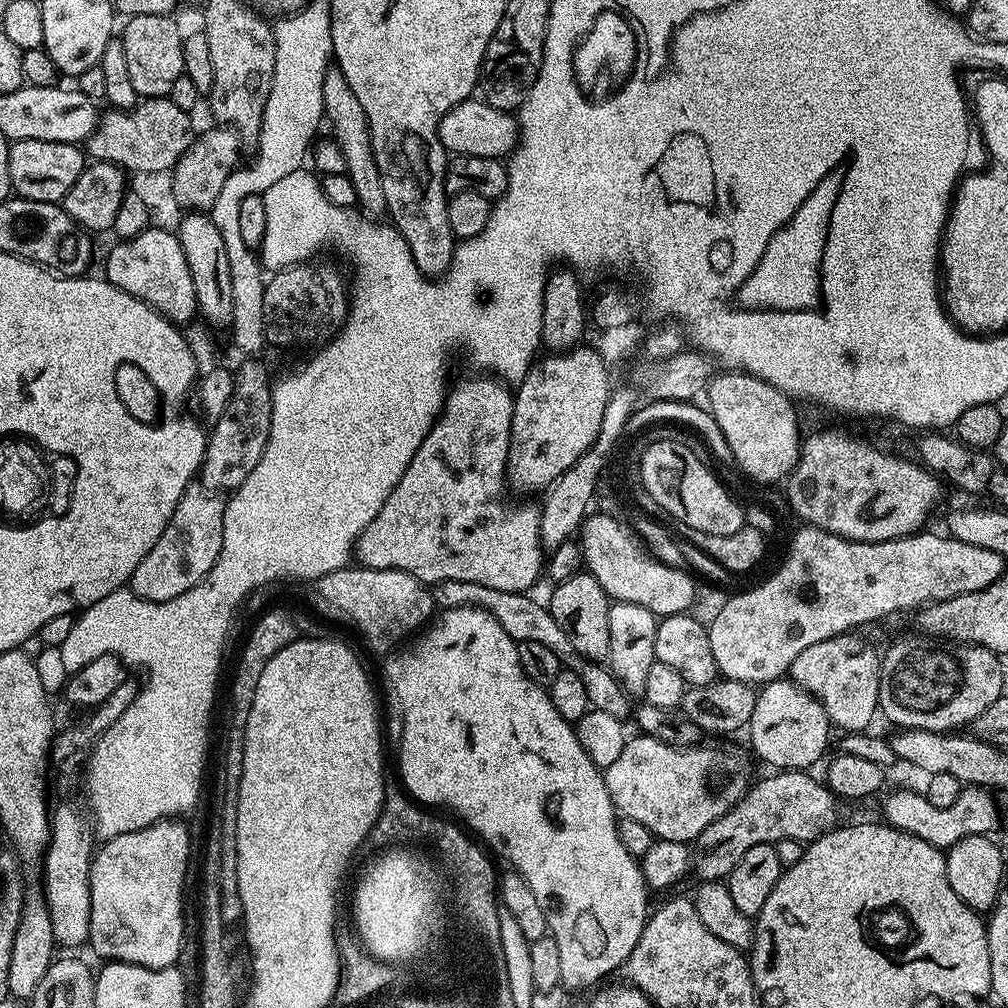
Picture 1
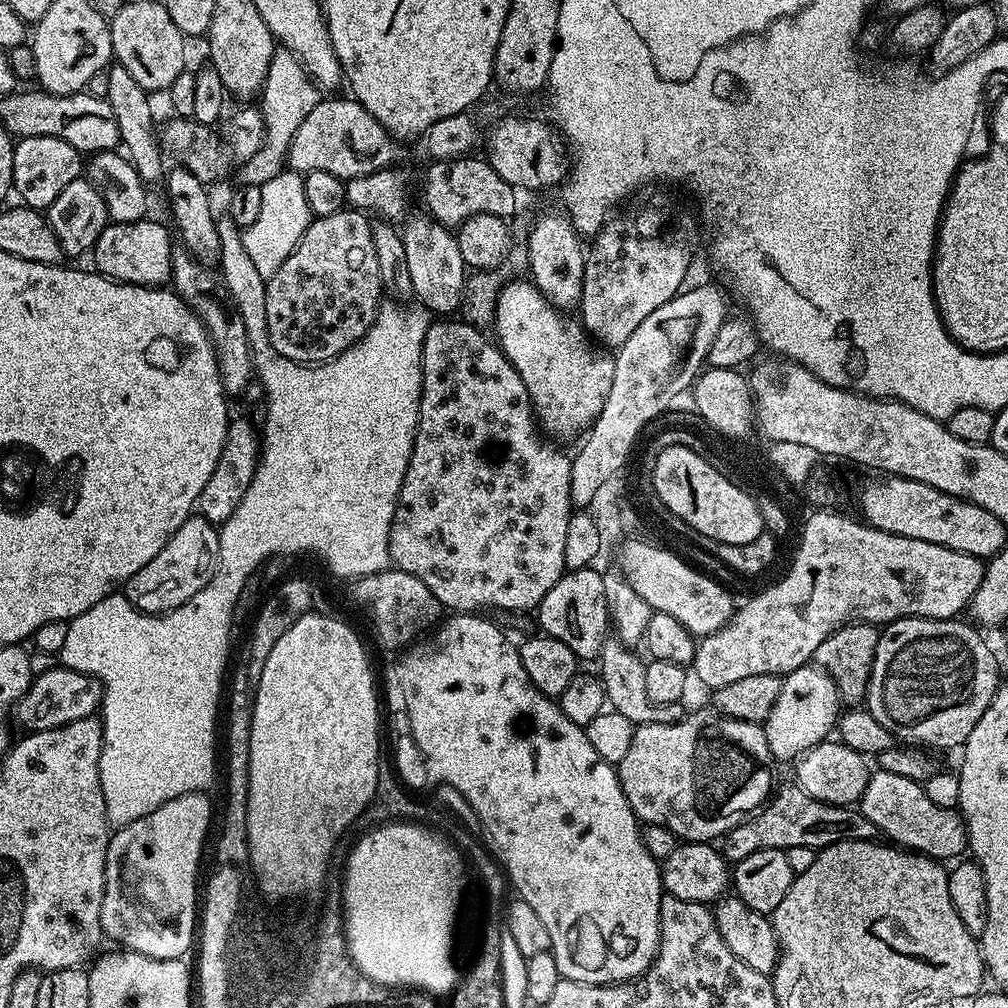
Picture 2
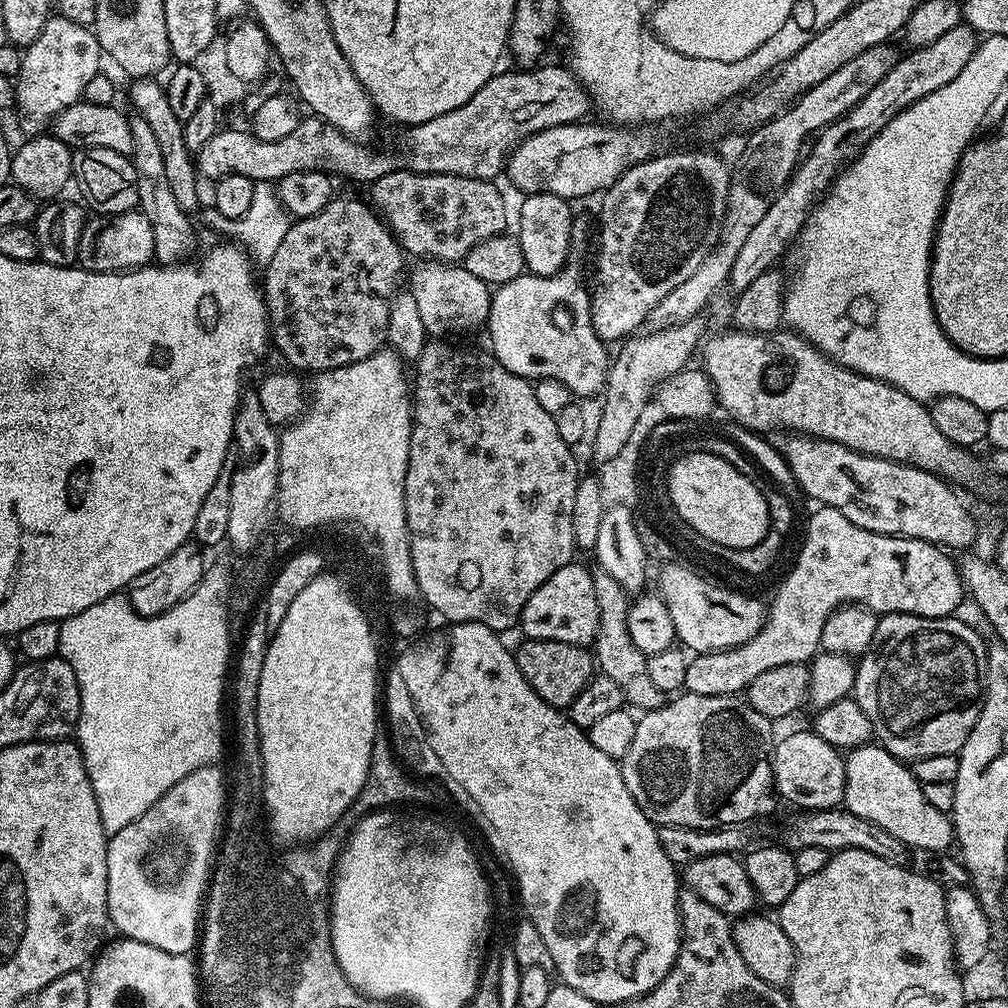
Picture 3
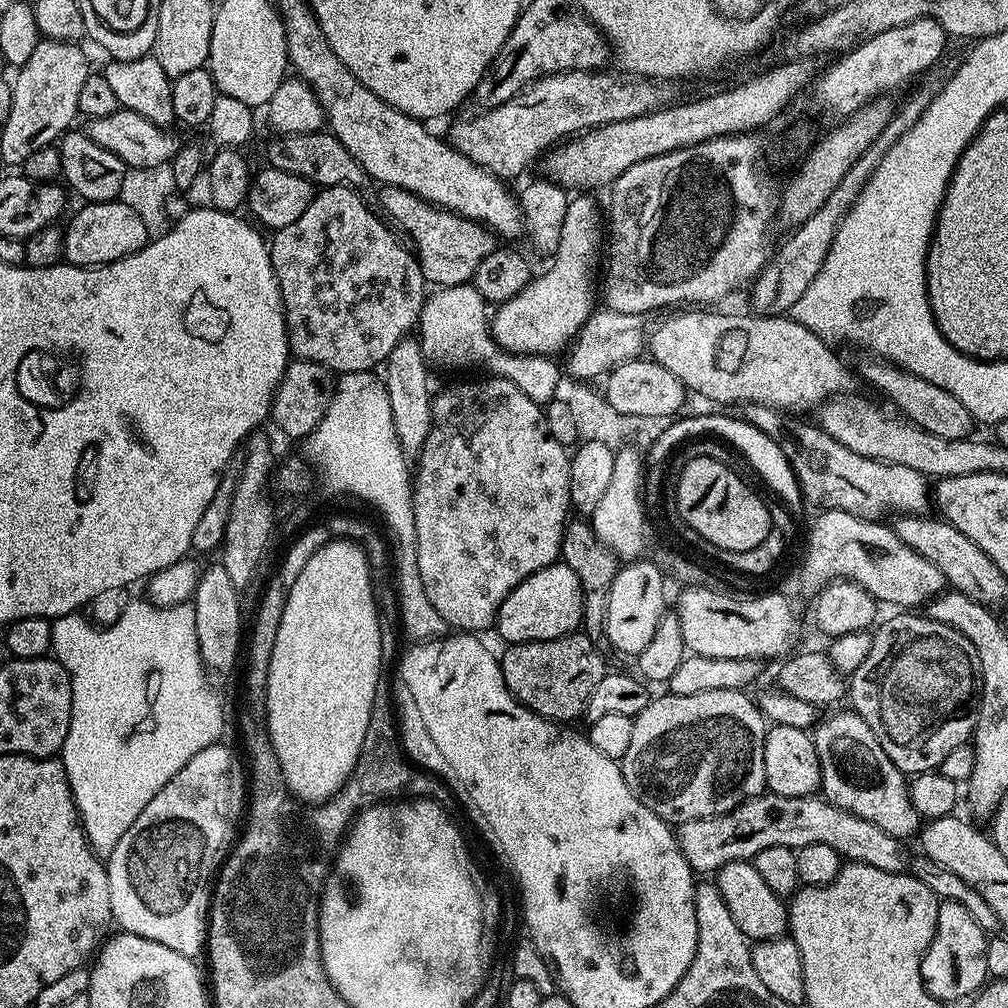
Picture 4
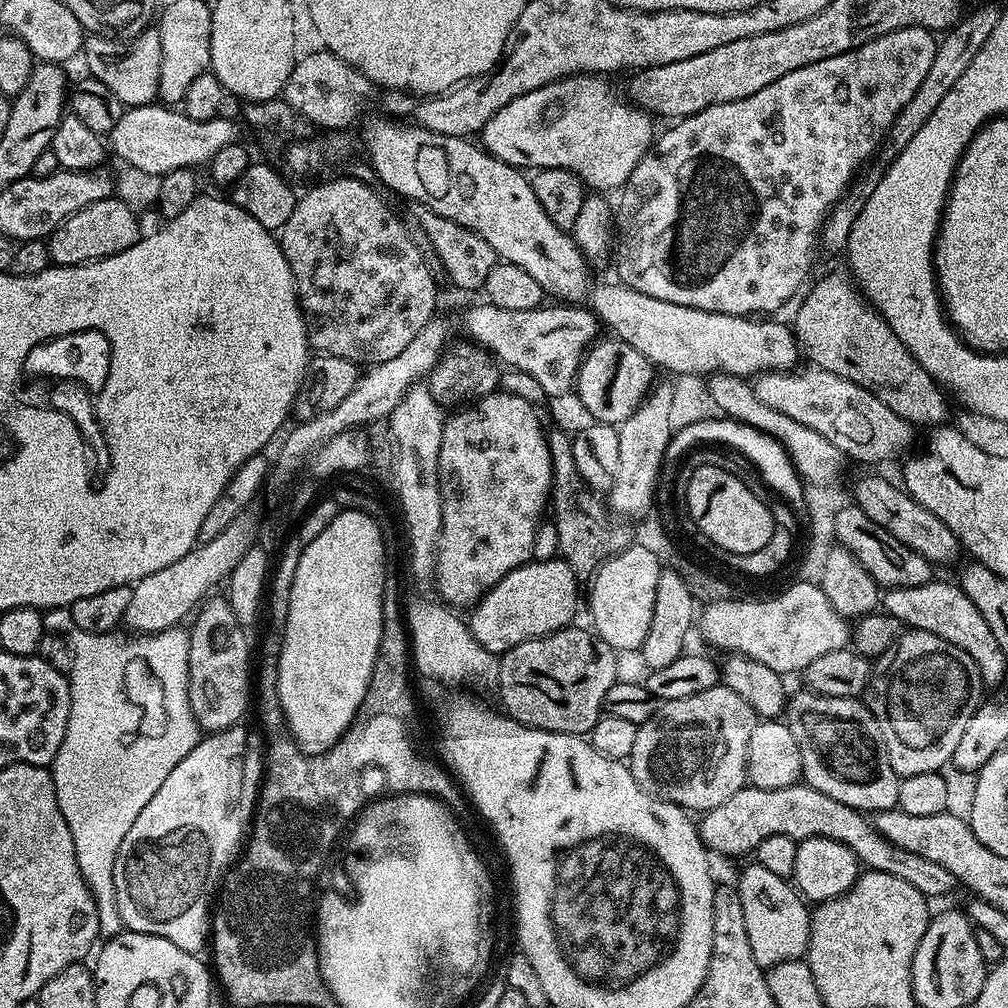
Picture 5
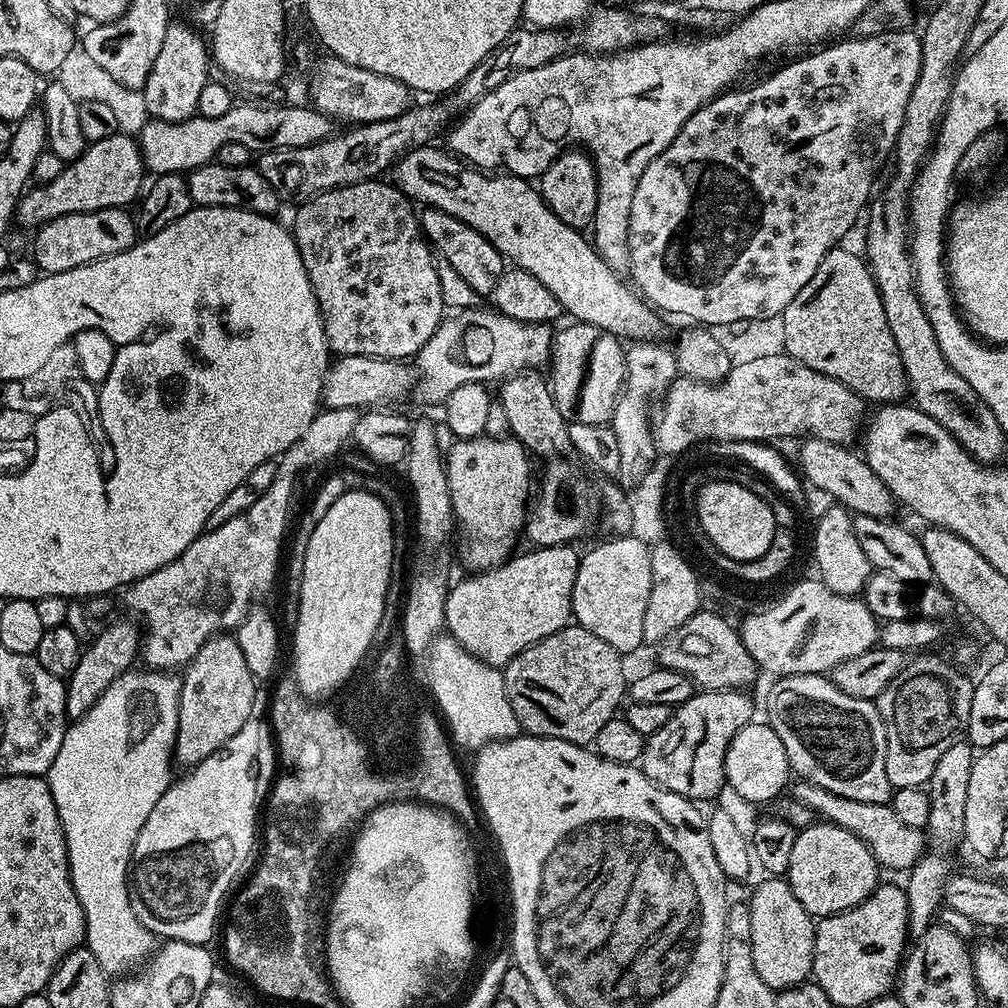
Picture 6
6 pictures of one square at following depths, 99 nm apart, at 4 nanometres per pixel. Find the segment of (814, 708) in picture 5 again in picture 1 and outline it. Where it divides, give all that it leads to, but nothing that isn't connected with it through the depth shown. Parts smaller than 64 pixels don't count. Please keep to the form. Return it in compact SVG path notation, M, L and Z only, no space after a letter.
M965 786L962 794L951 806L933 806L926 802L926 798L919 792L911 792L908 788L900 788L892 792L884 800L883 819L893 828L914 834L930 846L947 850L954 846L954 842L962 842L967 836L987 836L995 833L1000 824L1000 808L991 791L979 786Z

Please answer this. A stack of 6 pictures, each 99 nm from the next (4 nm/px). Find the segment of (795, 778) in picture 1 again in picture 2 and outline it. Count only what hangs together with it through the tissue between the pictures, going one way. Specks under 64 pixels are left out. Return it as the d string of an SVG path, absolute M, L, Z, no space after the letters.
M795 786L775 793L770 802L755 814L745 818L737 828L731 828L722 840L722 855L735 862L754 854L754 850L790 849L794 846L810 846L817 850L847 840L876 840L878 833L874 822L860 812L859 807L847 804L827 804L818 798L810 798Z

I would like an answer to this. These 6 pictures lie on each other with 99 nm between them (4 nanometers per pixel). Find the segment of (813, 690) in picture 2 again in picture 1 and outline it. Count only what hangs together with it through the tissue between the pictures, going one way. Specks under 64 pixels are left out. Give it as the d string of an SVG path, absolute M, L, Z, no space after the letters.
M781 678L778 680L771 680L769 684L763 685L759 689L757 698L756 698L756 709L754 710L754 714L750 718L750 722L748 723L748 727L746 729L746 735L748 735L748 740L752 743L752 748L757 752L758 755L761 756L762 759L765 760L768 764L773 764L773 769L776 770L808 770L811 769L811 764L816 764L820 759L823 761L825 759L824 751L828 748L828 728L830 729L830 721L828 715L826 714L826 710L823 706L819 704L819 702L814 699L806 689L800 688L796 683L793 682L790 678Z

